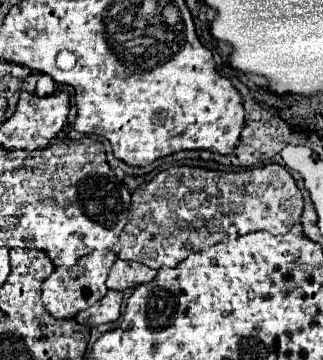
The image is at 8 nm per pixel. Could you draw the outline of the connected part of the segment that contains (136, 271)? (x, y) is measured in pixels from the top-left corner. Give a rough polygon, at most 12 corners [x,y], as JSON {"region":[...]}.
{"region":[[117,259],[107,287],[133,289],[153,281],[155,269]]}

